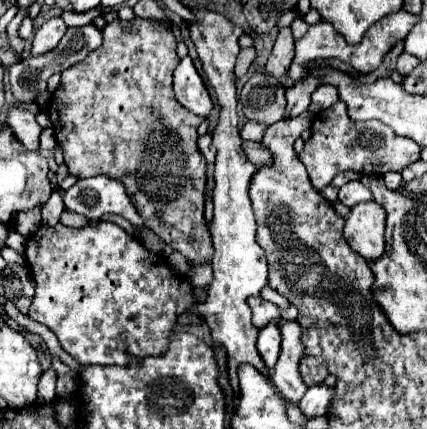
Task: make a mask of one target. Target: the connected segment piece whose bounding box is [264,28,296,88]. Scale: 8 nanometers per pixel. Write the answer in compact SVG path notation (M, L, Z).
M280 28L278 38L274 42L274 50L266 62L264 72L268 76L274 76L284 88L292 88L296 82L288 76L288 68L294 58L294 36L290 28Z

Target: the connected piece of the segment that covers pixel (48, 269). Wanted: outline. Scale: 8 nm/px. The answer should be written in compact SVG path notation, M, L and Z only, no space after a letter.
M96 222L86 228L68 228L64 224L40 226L36 234L28 238L24 256L36 282L28 316L50 328L62 348L84 366L126 366L130 358L144 360L168 352L178 316L198 304L192 284L186 278L178 278L162 256L146 250L134 236L112 222Z

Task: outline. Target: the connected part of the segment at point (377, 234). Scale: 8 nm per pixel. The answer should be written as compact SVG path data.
M364 202L350 210L344 226L346 242L364 258L376 260L384 254L386 212L376 202Z

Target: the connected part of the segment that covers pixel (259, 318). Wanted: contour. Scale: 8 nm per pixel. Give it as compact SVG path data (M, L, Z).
M260 296L248 298L248 306L252 310L252 324L256 328L264 328L266 324L280 320L280 308L276 308L276 304L262 300Z

